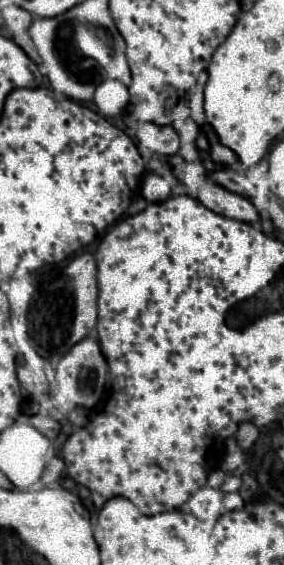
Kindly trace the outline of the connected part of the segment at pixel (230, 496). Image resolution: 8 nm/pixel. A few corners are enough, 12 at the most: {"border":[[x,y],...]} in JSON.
{"border":[[237,492],[224,493],[226,511],[242,509],[245,501]]}

